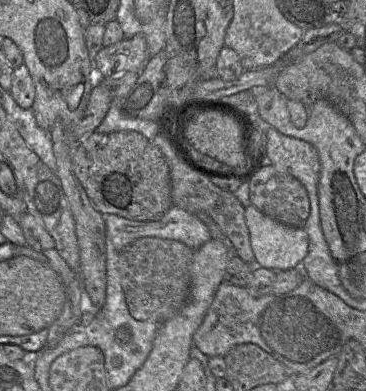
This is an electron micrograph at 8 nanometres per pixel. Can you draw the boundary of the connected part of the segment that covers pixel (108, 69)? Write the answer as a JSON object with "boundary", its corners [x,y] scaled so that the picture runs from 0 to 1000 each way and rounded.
{"boundary":[[[388,87],[281,120],[262,138],[257,169],[273,199],[303,197],[333,182],[380,187],[410,151],[402,107]]]}

